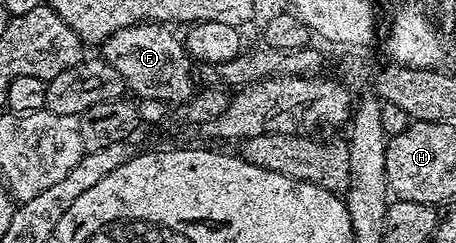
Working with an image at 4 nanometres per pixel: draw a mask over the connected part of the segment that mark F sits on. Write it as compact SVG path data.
M136 23L124 27L100 44L100 58L118 70L134 96L155 97L170 105L186 102L195 92L195 63L185 53L182 36L173 31L176 30L164 23Z

